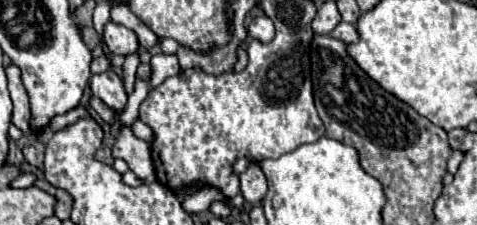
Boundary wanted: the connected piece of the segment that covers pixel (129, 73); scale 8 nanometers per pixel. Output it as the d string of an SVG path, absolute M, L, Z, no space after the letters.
M129 54L123 62L123 88L127 88L127 94L135 90L135 70L139 66L139 56Z

